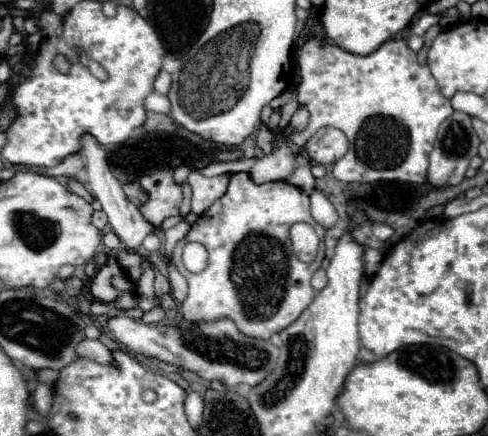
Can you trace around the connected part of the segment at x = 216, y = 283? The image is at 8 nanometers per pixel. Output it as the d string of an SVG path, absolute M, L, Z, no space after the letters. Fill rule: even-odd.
M239 172L231 176L229 188L223 198L219 198L205 216L199 216L197 222L191 226L189 234L177 242L173 250L173 264L177 270L187 278L189 294L187 300L181 304L181 312L185 320L199 322L199 320L219 320L221 316L229 316L245 336L269 340L273 334L285 330L301 312L313 302L315 290L311 288L309 280L313 272L321 266L321 260L315 260L311 264L305 264L297 260L297 256L291 250L291 236L289 230L297 222L307 222L313 228L319 230L319 236L323 238L323 228L313 220L309 212L309 196L305 196L299 188L287 184L287 182L267 182L267 184L255 184L249 174ZM187 242L201 242L209 252L209 264L203 272L191 274L185 270L181 262L181 250Z

